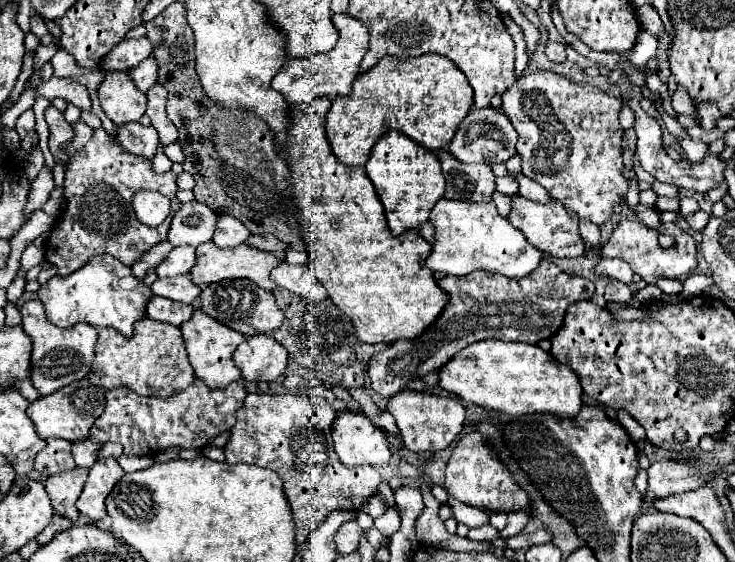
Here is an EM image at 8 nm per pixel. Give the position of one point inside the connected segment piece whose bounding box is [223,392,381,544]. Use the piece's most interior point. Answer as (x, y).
(288, 433)

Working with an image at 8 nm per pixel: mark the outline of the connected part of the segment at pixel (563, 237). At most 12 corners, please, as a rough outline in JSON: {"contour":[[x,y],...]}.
{"contour":[[513,194],[509,222],[551,256],[585,254],[577,214]]}

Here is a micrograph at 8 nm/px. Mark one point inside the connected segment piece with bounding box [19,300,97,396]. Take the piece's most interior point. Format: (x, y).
(58, 357)

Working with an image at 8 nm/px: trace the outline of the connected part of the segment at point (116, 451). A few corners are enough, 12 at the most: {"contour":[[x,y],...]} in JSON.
{"contour":[[119,443],[102,444],[98,458],[113,457],[118,459],[123,454]]}

